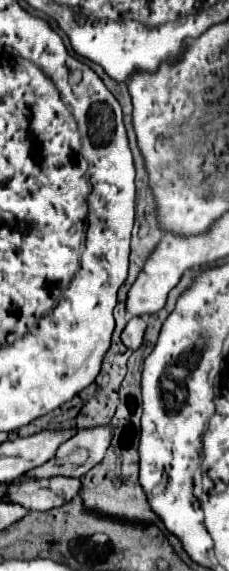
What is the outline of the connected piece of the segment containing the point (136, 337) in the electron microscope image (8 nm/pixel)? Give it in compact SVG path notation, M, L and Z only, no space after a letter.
M130 318L126 328L124 328L124 332L122 332L122 342L126 344L126 348L136 350L142 344L144 330L146 330L144 318Z

